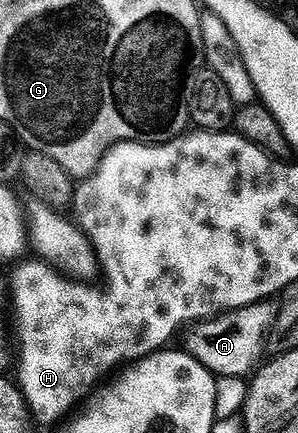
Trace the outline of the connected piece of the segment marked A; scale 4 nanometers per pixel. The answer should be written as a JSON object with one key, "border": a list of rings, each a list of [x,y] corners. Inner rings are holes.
{"border":[[[263,301],[235,311],[225,311],[215,319],[208,319],[195,326],[187,334],[191,335],[186,339],[185,350],[216,377],[249,376],[263,362],[262,354],[266,351],[266,343],[268,347],[279,310],[277,302],[274,304],[274,301]],[[250,370],[252,371],[249,373]]]}

